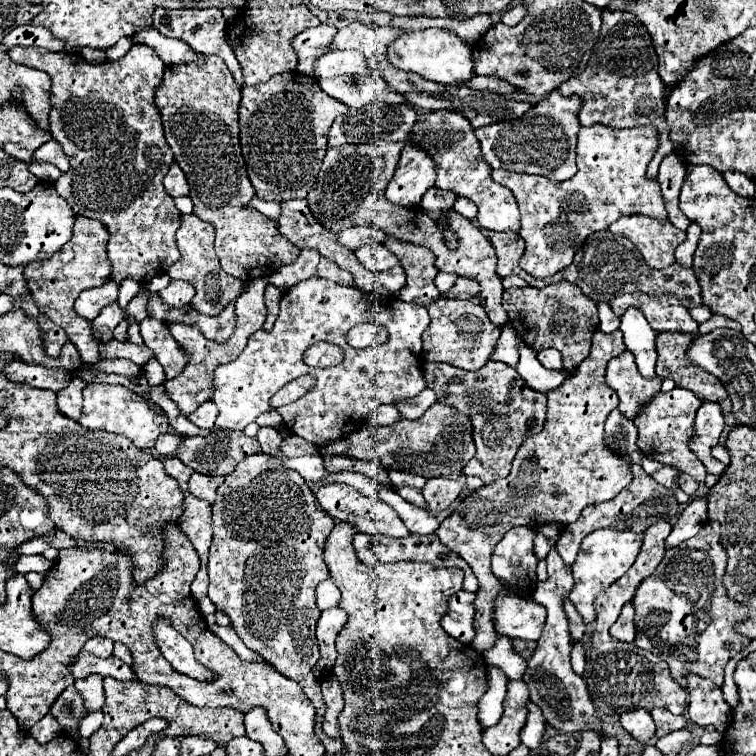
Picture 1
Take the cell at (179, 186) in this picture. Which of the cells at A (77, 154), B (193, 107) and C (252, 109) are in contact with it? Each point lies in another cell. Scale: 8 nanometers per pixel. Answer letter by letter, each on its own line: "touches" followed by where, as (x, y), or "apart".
A: touches (163, 184)
B: touches (184, 176)
C: apart

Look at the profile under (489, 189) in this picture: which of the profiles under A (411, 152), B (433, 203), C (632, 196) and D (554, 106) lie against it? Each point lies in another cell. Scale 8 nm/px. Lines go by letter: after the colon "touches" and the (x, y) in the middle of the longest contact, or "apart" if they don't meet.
A: touches (429, 155)
B: touches (446, 190)
C: touches (512, 194)
D: touches (481, 150)

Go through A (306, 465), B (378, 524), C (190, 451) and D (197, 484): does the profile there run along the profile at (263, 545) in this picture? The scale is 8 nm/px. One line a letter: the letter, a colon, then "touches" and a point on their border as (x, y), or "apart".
A: touches (293, 469)
B: touches (322, 509)
C: touches (240, 461)
D: touches (217, 490)

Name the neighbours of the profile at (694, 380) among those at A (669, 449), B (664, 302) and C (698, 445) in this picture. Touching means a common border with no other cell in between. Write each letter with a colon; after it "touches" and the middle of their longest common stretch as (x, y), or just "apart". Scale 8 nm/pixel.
A: touches (691, 391)
B: touches (678, 331)
C: touches (710, 401)

